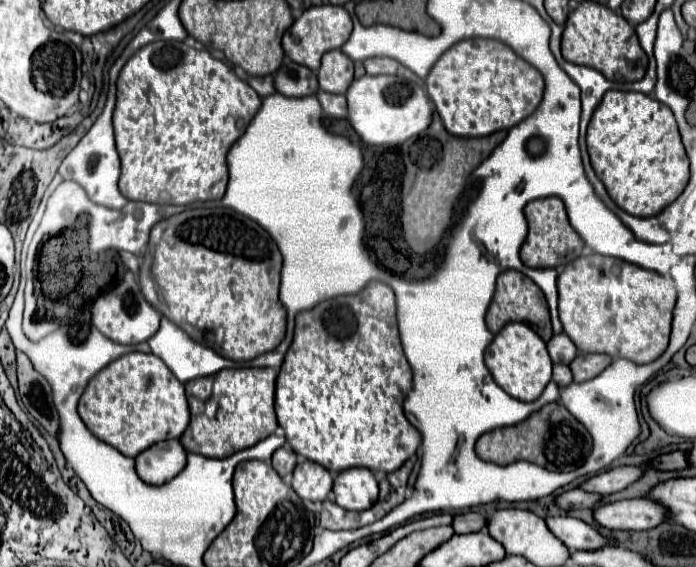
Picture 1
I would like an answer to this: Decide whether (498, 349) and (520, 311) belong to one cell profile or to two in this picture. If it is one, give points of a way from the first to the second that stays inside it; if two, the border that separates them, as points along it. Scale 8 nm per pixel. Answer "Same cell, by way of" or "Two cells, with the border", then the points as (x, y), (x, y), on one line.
Two cells, with the border (494, 334), (498, 333), (498, 331), (501, 331), (509, 322), (520, 322), (526, 323), (527, 326), (530, 326), (546, 342)

